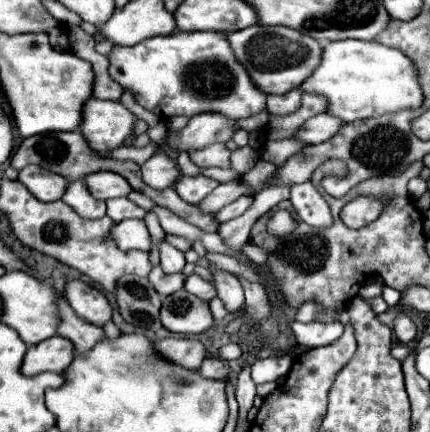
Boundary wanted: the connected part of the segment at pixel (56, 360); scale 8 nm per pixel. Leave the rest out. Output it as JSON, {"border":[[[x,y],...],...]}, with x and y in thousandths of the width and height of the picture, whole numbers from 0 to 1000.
{"border":[[[142,778],[109,782],[81,801],[67,801],[49,861],[77,870],[91,861],[142,861],[170,833],[170,796]]]}

